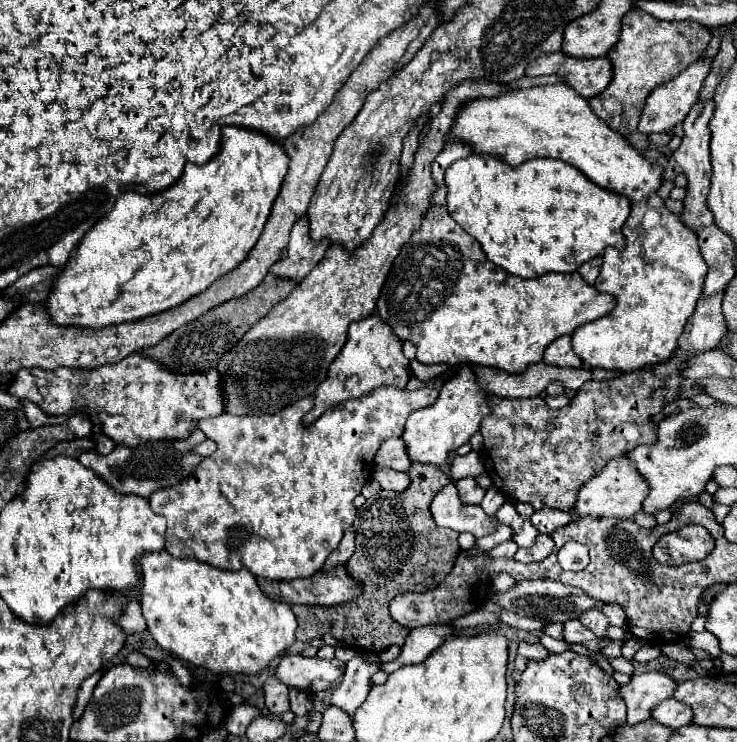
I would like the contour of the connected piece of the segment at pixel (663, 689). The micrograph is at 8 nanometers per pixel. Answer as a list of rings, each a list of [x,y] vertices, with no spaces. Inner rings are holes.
[[[646,672],[632,676],[632,680],[626,686],[618,688],[620,698],[624,700],[628,708],[628,724],[640,724],[648,720],[650,710],[664,702],[666,698],[672,698],[674,692],[674,680],[660,672]]]

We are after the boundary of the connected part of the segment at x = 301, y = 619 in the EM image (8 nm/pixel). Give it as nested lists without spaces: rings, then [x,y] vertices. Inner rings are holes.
[[[412,464],[408,474],[412,482],[404,492],[380,490],[356,514],[352,526],[356,532],[356,550],[346,562],[346,572],[360,586],[362,594],[336,606],[292,606],[298,620],[296,640],[312,642],[330,634],[338,644],[368,654],[380,654],[394,644],[404,644],[410,630],[392,622],[388,614],[390,600],[404,592],[434,590],[452,570],[460,554],[458,532],[436,526],[428,510],[438,490],[452,482],[450,476],[438,466],[428,464]]]

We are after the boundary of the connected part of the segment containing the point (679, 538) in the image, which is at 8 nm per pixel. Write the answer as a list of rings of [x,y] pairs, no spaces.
[[[690,524],[682,530],[664,534],[654,546],[654,558],[660,564],[678,566],[682,562],[694,562],[708,554],[714,548],[714,538],[706,528]]]

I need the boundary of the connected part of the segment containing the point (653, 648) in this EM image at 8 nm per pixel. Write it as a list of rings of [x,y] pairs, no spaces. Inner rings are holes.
[[[645,644],[641,649],[635,654],[633,660],[640,662],[648,662],[657,658],[661,654],[660,647],[653,644]]]

